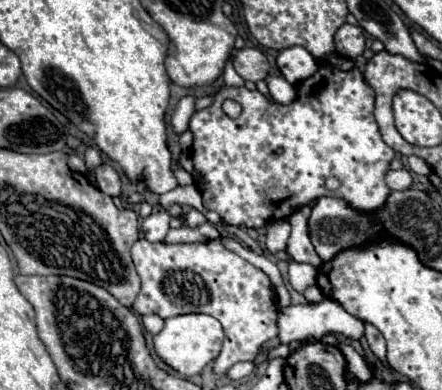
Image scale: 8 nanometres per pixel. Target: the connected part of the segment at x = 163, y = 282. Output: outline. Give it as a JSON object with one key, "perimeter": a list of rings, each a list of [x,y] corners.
{"perimeter":[[[141,238],[133,244],[131,258],[141,278],[141,292],[133,302],[137,314],[157,314],[161,318],[209,314],[221,322],[225,338],[223,348],[213,362],[215,374],[227,374],[237,362],[253,362],[261,346],[277,338],[279,306],[271,290],[271,280],[263,270],[229,252],[219,238],[201,244],[169,246]]]}

